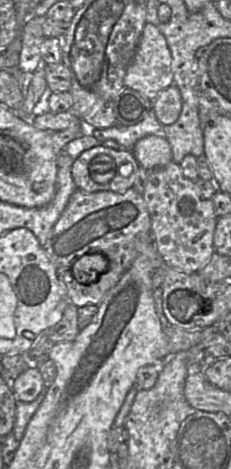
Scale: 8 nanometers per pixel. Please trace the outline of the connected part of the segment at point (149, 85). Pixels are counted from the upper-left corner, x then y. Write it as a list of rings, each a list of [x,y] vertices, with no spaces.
[[[146,23],[127,67],[124,86],[153,101],[172,84],[172,56],[167,41],[155,25]]]

